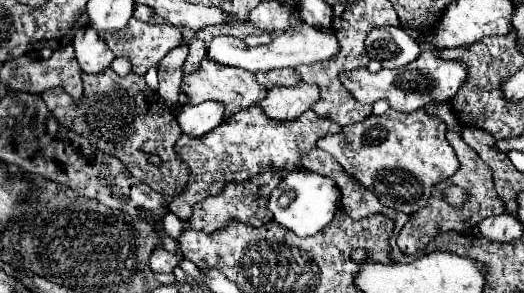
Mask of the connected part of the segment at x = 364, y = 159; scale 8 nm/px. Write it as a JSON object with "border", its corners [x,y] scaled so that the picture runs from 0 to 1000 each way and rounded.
{"border":[[[794,372],[786,386],[763,386],[763,379],[737,379],[733,392],[706,392],[687,420],[672,420],[656,433],[656,454],[645,461],[622,461],[607,474],[607,509],[618,509],[630,522],[668,604],[679,604],[679,618],[710,652],[729,700],[748,706],[767,727],[794,727],[813,700],[821,679],[828,638],[863,604],[870,577],[878,570],[866,509],[851,481],[851,427],[844,413],[832,413],[832,399],[817,399],[809,372]]]}

